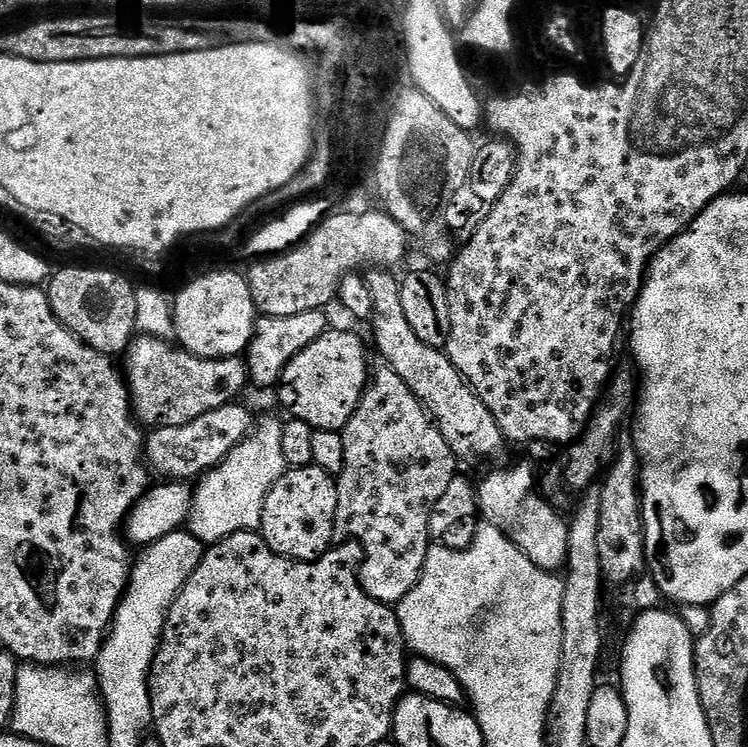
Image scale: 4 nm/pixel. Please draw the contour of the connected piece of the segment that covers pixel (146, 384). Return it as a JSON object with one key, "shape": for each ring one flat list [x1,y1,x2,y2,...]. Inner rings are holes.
{"shape":[[137,335,132,343,128,345,127,352,122,356,122,375,128,386,128,395,132,401,133,413,141,425,145,429,151,430,155,427,165,428,166,426,186,426,186,422,194,422,194,418,202,418,202,414,210,414,214,410,218,410,218,406,226,406,233,403,237,399,236,396,243,390,244,386,249,385,248,366,240,356,222,357,216,359,214,357,196,357,194,353,190,353,187,349,177,346,175,343,167,340,160,340,158,337,148,335]]}

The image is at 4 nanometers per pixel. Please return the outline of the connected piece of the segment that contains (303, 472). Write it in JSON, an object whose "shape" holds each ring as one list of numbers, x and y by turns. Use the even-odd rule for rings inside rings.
{"shape":[[294,468,278,478,266,498,259,531,272,552,287,560,317,560,333,547,336,536,338,490,336,480,321,468]]}

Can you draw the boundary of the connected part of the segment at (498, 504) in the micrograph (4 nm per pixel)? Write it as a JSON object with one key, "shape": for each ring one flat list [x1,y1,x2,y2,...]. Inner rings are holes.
{"shape":[[528,462,513,468,496,468,475,485,477,506,483,523,498,526,534,566,559,573,568,559,568,520,560,517,553,505,538,491,537,475]]}

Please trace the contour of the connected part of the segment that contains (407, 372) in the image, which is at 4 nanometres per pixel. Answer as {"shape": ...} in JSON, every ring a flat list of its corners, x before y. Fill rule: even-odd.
{"shape":[[372,270,367,273,365,280,370,286,370,294,374,301,374,314,370,321,373,328,372,334,377,344,376,348,384,358,383,363,394,370,396,374,409,386,412,393,423,402,429,416,435,420,440,427,440,432,446,438,446,442,456,453,457,457,468,460,492,460,500,451,506,447,506,441,497,420,480,398,478,398,471,387,462,378,459,370,450,362,447,353,439,348,426,346,418,334,410,327,410,322,403,313,400,283,397,277,388,270]]}

